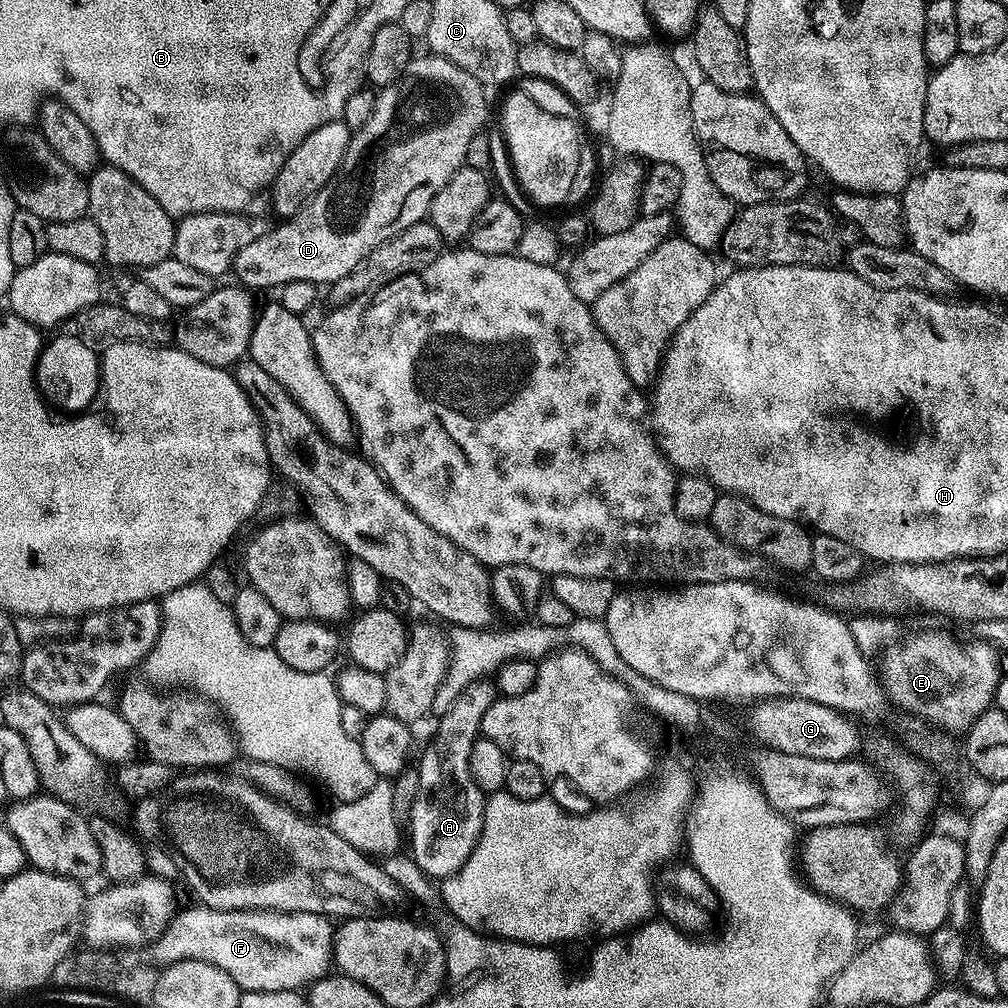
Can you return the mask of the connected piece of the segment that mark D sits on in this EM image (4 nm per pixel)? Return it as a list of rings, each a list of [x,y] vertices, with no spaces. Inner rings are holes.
[[[435,54],[427,55],[417,55],[408,63],[406,70],[393,84],[379,89],[374,114],[370,114],[370,122],[366,122],[366,126],[353,131],[352,141],[348,144],[344,161],[340,163],[334,178],[330,178],[328,185],[319,194],[313,196],[295,216],[280,222],[277,228],[269,227],[258,238],[254,238],[254,242],[250,242],[250,246],[242,246],[242,250],[236,255],[234,273],[236,272],[237,278],[240,279],[237,281],[243,287],[249,290],[257,290],[256,288],[276,290],[286,282],[310,282],[317,286],[337,284],[342,278],[346,278],[346,274],[350,274],[355,270],[375,248],[381,248],[386,241],[393,240],[402,230],[421,223],[427,217],[428,207],[434,198],[434,194],[438,194],[438,190],[442,190],[442,186],[446,186],[446,182],[450,182],[450,178],[458,169],[465,167],[470,142],[477,134],[485,131],[484,123],[488,120],[488,100],[484,97],[484,92],[486,93],[485,85],[480,84],[478,78],[474,78],[474,74],[466,74],[466,70],[454,66],[454,62]]]

